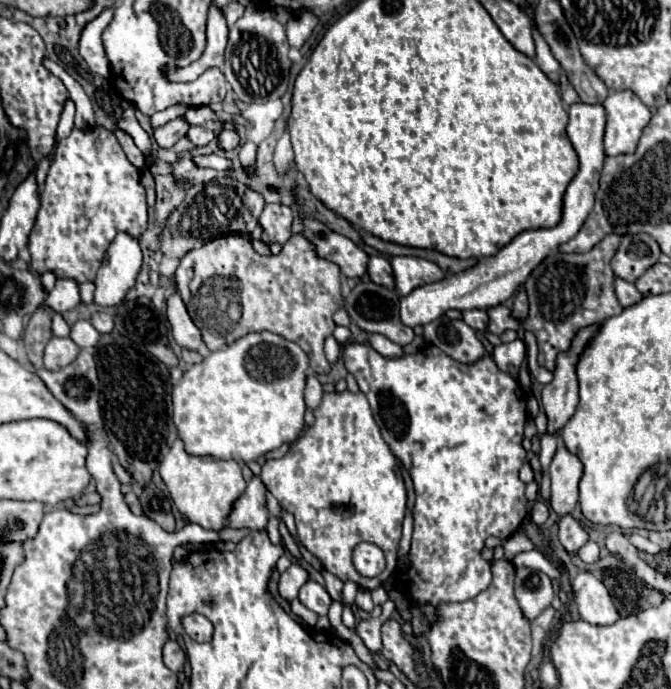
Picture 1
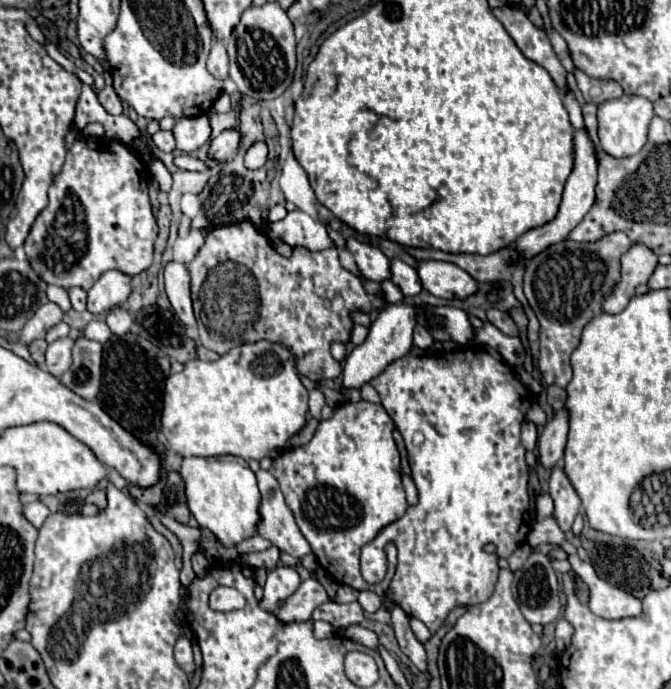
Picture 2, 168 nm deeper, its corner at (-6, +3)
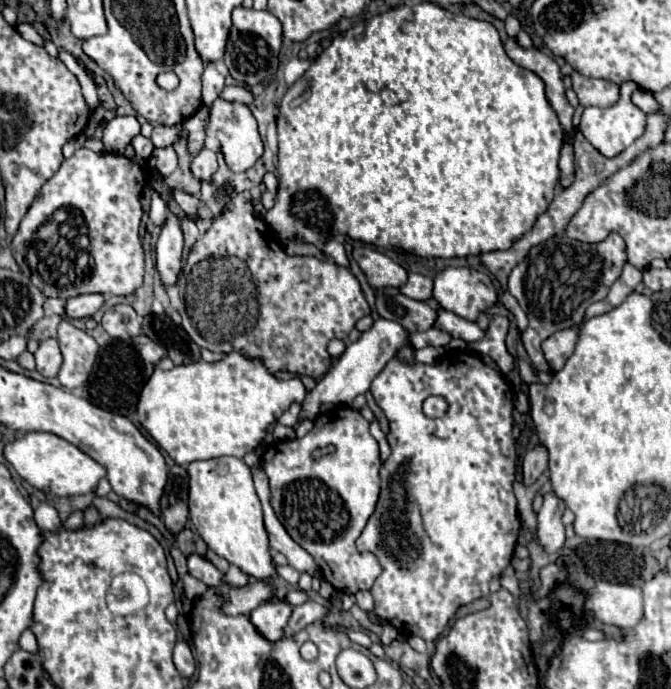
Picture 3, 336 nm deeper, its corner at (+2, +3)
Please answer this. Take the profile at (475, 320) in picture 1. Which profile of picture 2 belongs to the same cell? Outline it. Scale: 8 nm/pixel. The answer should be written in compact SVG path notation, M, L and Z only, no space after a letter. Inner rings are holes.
M489 308L487 310L487 318L493 326L497 326L505 336L517 336L517 326L513 322L513 318L507 312L501 312L497 308Z

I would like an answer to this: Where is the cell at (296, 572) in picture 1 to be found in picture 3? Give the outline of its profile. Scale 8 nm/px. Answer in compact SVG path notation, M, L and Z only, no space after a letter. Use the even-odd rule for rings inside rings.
M255 580L249 582L243 588L227 588L227 586L219 586L217 592L221 592L227 602L223 604L223 612L237 616L237 614L251 614L259 604L263 604L265 600L273 598L273 584L267 580Z

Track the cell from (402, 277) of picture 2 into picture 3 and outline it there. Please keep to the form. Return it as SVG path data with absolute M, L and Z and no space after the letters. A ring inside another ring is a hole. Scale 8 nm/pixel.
M407 274L407 282L399 288L405 296L415 298L415 300L429 300L431 298L431 288L433 288L433 280L423 276L423 274Z

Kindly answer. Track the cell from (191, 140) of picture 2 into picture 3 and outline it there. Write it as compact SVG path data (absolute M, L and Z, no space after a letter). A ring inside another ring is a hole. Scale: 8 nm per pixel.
M155 124L153 134L151 134L151 142L155 144L155 148L173 146L179 140L181 140L181 124L177 124L177 126L161 126L161 124Z

